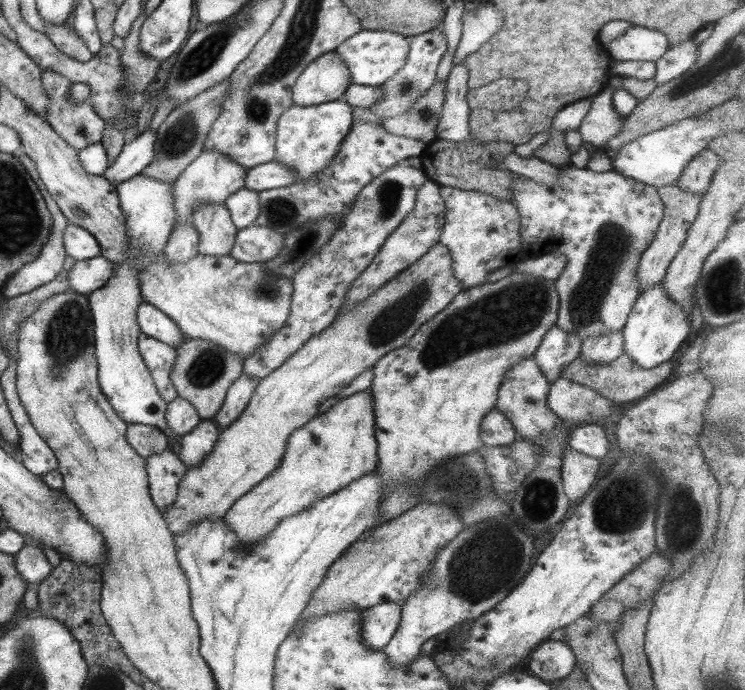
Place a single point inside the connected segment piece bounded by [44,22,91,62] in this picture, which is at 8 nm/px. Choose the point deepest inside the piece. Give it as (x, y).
(66, 41)

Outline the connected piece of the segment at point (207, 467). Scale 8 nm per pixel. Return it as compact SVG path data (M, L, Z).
M435 244L415 263L389 282L383 284L371 296L358 302L350 310L342 312L321 332L311 336L297 352L289 356L279 368L258 380L257 386L245 405L243 412L232 423L220 431L211 452L201 460L198 467L187 468L177 485L173 504L162 512L167 530L173 539L190 528L198 520L223 516L232 504L250 488L269 476L281 462L289 435L301 425L307 424L317 414L317 408L325 400L335 397L359 374L371 368L377 359L394 348L401 348L417 332L417 329L441 312L462 289L462 284L454 277L451 256L446 246Z

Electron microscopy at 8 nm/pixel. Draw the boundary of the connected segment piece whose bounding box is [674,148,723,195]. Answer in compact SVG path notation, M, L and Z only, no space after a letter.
M707 148L701 150L685 165L674 185L689 194L705 194L712 175L720 167L723 160Z

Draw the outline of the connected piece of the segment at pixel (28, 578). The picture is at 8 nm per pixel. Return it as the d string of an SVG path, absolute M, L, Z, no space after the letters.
M25 544L14 555L14 565L20 577L30 586L46 583L52 569L41 548Z

